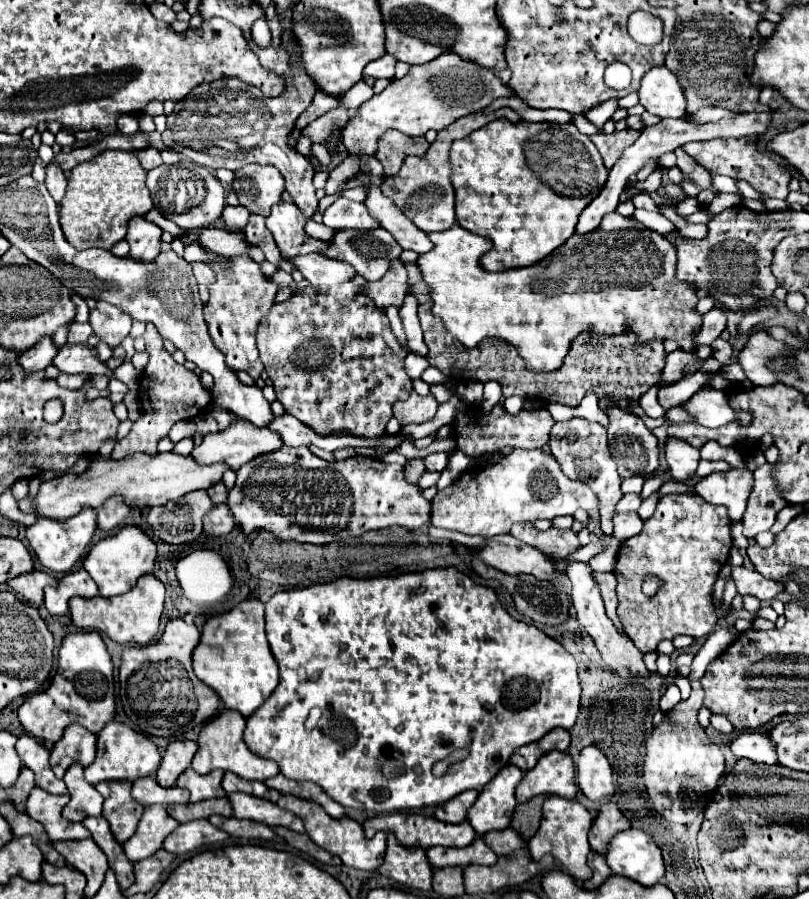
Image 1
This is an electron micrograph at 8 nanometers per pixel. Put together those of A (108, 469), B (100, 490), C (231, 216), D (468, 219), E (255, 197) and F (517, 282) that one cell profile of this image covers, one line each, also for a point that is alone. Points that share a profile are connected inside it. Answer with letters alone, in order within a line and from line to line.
A B
C
D
E
F

